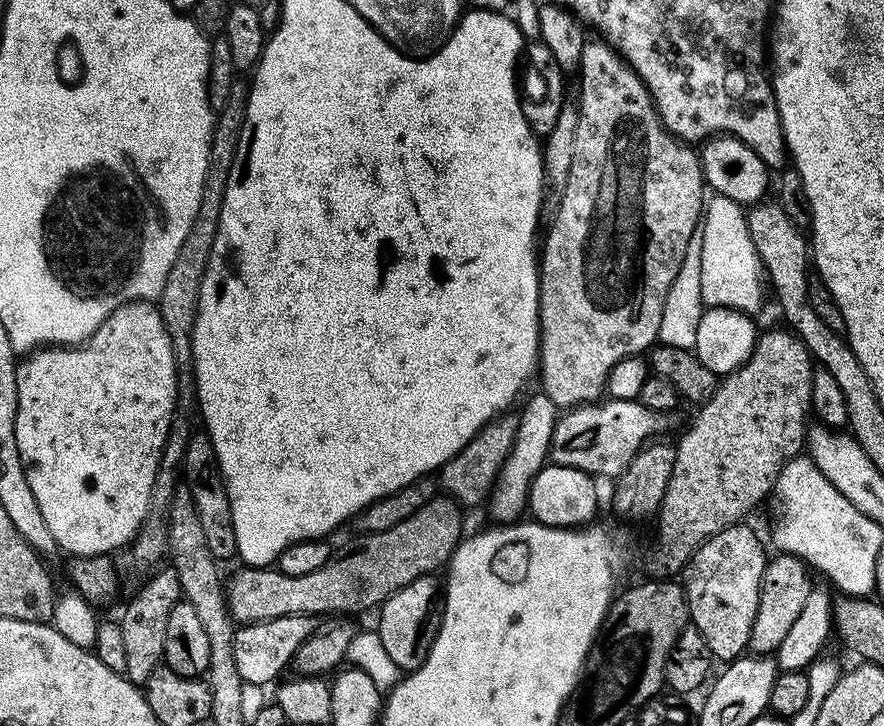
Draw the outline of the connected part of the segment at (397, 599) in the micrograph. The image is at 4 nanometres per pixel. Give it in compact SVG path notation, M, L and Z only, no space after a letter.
M435 575L419 576L410 586L398 590L379 609L380 625L378 631L386 654L400 667L401 673L411 674L423 666L432 649L432 643L440 629L444 617L445 589L436 581Z

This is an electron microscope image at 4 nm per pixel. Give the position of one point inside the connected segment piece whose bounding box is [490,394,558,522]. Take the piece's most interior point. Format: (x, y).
(509, 499)

